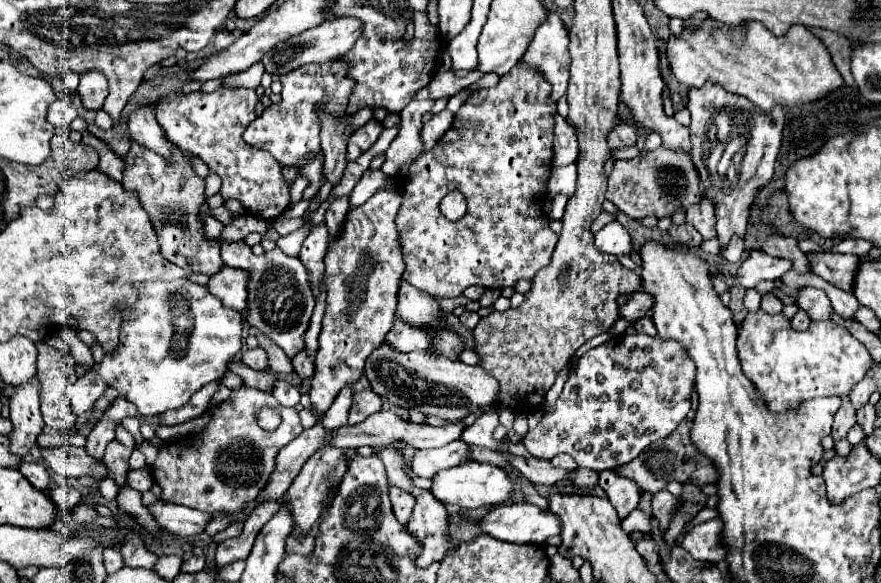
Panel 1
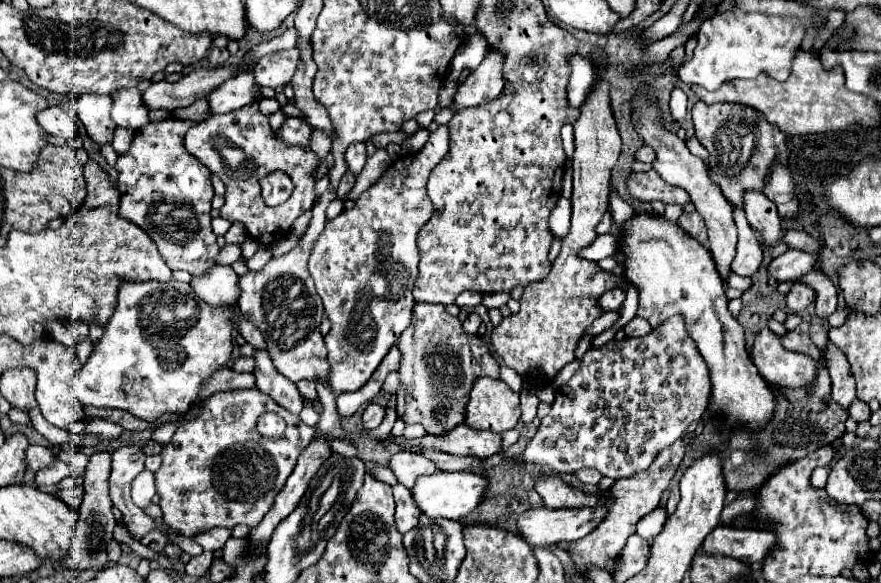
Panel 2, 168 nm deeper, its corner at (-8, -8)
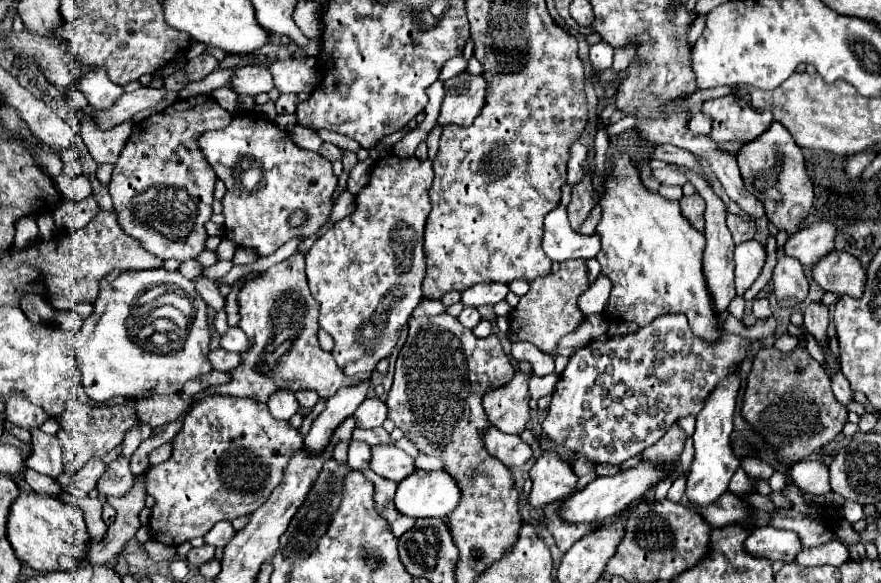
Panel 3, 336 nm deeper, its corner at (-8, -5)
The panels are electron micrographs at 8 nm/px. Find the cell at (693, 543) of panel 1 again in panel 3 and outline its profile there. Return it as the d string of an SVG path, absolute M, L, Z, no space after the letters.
M772 526L756 528L746 538L746 550L752 556L768 558L768 560L782 560L782 562L794 562L796 556L802 552L802 542L798 534L790 530L778 530Z

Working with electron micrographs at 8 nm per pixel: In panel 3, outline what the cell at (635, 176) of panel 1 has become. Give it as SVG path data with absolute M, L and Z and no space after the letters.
M668 164L666 168L654 170L654 176L658 178L660 184L668 184L668 186L684 186L684 182L686 182L684 172L678 170L678 166L674 166L674 164Z

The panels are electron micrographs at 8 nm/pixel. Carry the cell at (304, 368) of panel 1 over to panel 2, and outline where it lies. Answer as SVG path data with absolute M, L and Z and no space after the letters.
M298 381L296 383L298 391L302 393L304 399L310 399L310 401L316 401L318 395L316 395L316 387L314 387L314 381Z

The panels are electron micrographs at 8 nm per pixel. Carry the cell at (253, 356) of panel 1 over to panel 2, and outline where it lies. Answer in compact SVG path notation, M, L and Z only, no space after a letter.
M240 357L232 365L232 369L240 371L240 373L254 373L254 367L256 367L256 359L254 357Z

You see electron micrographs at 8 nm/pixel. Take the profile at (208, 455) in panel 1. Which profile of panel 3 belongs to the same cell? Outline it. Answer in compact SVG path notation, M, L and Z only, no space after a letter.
M202 398L194 404L194 410L186 416L186 426L174 438L172 456L148 470L148 494L156 500L154 514L150 514L150 538L180 546L196 536L204 536L216 522L234 520L238 516L252 514L260 508L272 490L282 482L282 474L292 454L298 452L304 438L288 422L274 422L266 404L250 402L250 398Z

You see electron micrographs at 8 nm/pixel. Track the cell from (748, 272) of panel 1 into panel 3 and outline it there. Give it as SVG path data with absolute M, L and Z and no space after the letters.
M814 222L812 226L794 232L788 238L784 252L800 260L804 266L812 266L818 258L834 250L834 238L836 226L832 222Z

